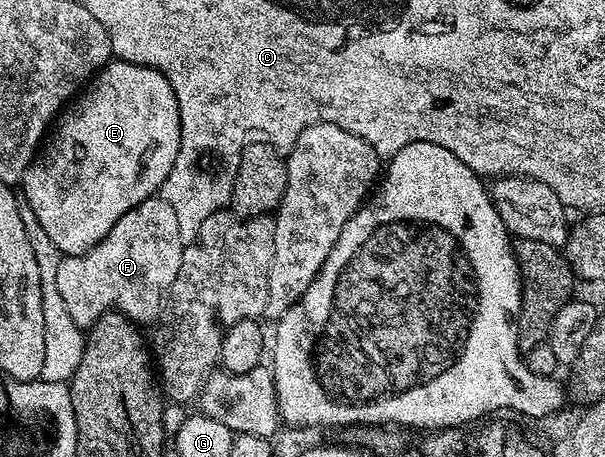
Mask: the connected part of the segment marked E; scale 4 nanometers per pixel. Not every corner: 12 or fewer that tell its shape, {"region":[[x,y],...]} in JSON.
{"region":[[111,60],[61,111],[20,194],[63,256],[161,191],[172,84]]}

